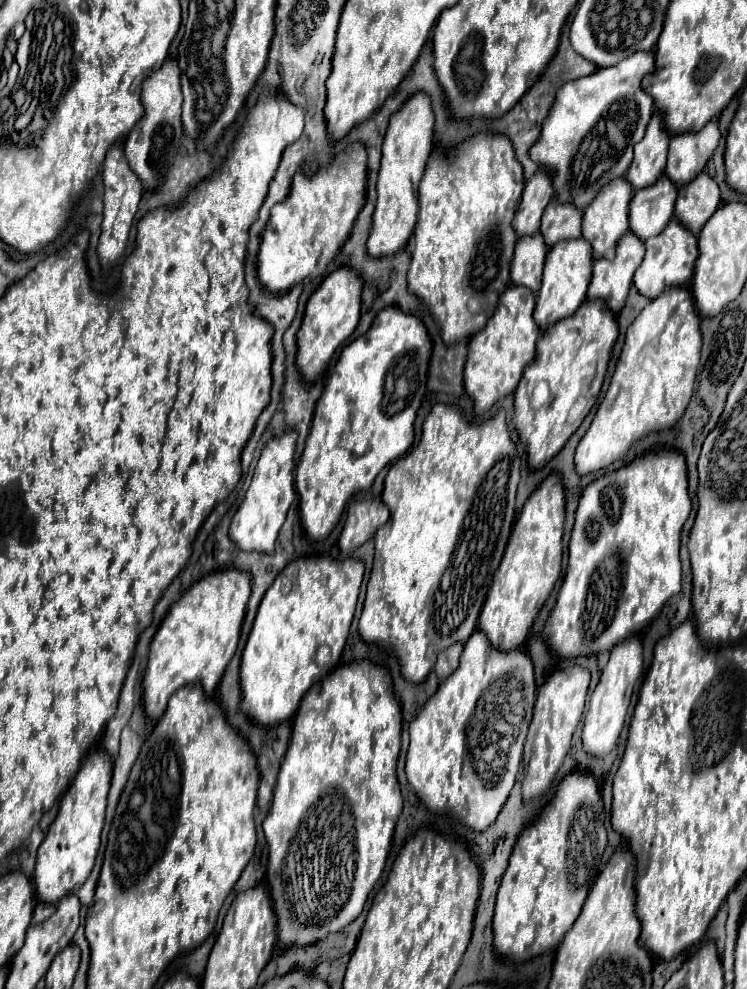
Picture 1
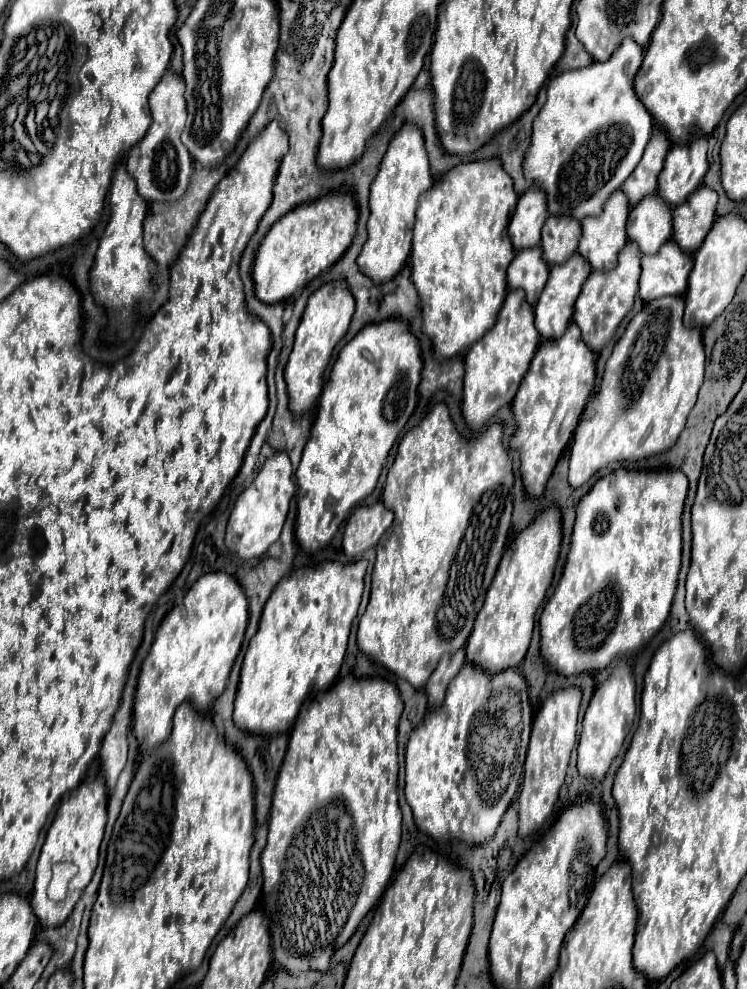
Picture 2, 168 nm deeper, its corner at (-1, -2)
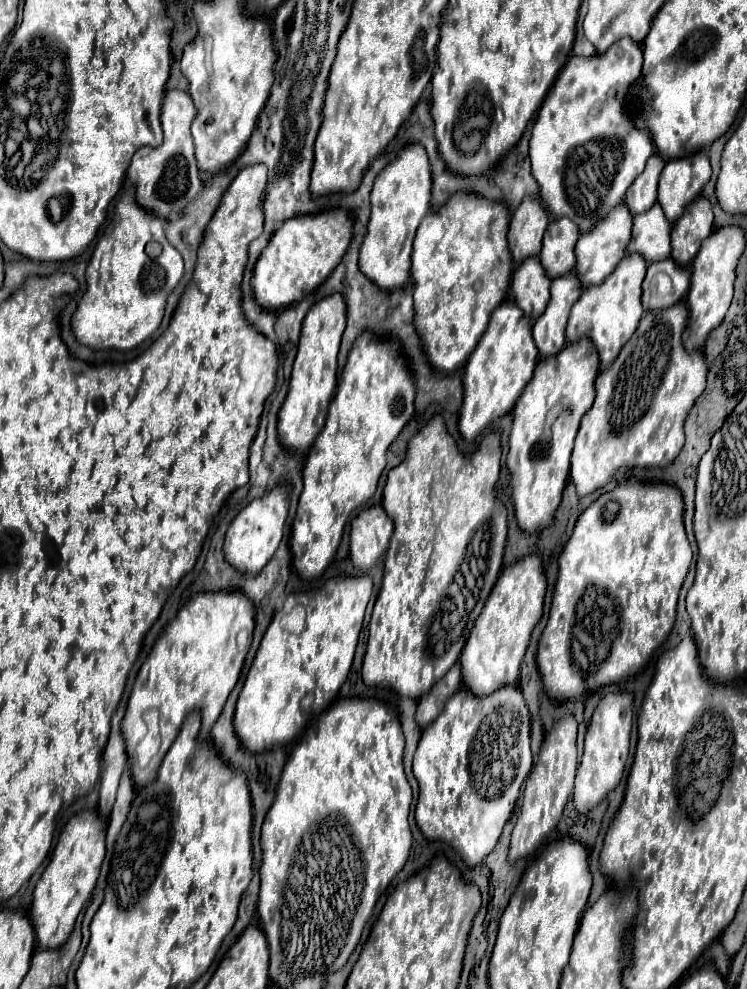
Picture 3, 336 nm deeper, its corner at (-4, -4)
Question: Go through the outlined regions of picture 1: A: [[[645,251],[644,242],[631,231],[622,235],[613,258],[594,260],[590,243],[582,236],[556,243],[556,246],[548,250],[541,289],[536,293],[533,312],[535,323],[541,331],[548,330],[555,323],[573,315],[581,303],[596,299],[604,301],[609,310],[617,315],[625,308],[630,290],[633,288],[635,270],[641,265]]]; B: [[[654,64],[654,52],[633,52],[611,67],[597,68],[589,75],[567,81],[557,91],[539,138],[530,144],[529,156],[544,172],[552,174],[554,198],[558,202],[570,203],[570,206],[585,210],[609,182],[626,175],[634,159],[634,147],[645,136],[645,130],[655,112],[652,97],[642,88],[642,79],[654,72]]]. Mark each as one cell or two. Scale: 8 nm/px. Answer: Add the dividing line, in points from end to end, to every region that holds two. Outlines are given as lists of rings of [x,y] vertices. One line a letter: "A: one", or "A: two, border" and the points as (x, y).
A: two, border (594, 260), (591, 278), (585, 293), (586, 299)
B: one

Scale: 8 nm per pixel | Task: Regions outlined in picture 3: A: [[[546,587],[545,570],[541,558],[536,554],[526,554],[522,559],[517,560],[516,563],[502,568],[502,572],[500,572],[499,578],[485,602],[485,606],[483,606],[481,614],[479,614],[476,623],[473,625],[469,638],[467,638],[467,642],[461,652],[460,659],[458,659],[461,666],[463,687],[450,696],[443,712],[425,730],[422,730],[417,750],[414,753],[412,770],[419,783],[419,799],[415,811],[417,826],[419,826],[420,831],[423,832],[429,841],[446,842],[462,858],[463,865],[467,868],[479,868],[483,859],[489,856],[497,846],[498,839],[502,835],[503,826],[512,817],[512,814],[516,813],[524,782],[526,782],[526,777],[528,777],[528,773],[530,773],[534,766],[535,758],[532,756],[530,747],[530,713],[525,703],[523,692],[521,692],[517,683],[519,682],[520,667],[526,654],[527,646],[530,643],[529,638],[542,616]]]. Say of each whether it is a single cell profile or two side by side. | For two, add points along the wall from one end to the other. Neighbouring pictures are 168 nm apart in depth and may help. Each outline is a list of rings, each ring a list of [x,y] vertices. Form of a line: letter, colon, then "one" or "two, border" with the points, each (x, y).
A: two, border (516, 684), (507, 684), (489, 694), (483, 695), (475, 694), (463, 687)

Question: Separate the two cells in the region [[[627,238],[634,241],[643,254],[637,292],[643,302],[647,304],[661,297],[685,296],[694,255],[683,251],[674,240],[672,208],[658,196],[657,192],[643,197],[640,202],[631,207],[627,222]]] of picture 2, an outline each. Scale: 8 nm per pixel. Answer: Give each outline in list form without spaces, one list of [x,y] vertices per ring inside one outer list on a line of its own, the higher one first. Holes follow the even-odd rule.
[[[657,192],[631,207],[627,238],[638,245],[643,256],[657,254],[662,245],[673,238],[672,208]]]
[[[674,238],[666,241],[657,254],[642,256],[638,296],[645,304],[661,297],[685,296],[693,256],[679,248]]]

